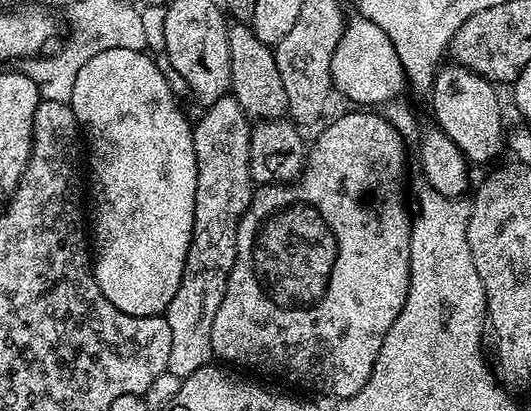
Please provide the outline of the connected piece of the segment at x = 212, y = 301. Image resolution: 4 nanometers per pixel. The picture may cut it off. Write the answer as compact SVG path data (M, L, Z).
M230 93L220 97L220 101L209 104L203 111L206 112L199 117L198 123L196 119L193 124L196 153L196 209L192 237L184 261L180 289L176 289L176 297L172 297L164 312L168 329L172 329L172 353L168 353L166 370L173 375L183 377L196 373L196 369L207 366L215 358L212 349L212 321L216 321L216 309L220 309L220 301L224 301L226 277L232 273L232 265L236 261L236 229L256 190L254 178L250 176L251 120L246 118L246 114Z

